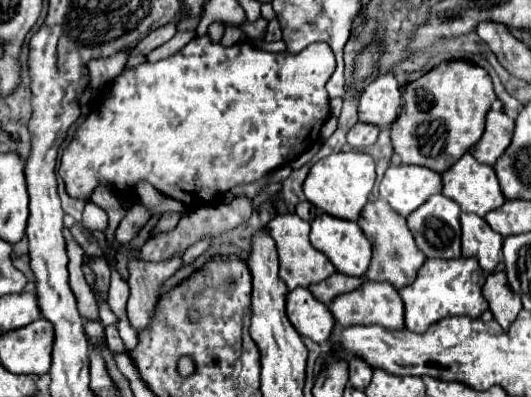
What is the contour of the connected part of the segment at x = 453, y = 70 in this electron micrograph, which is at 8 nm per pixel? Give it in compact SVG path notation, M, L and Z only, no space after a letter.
M443 61L429 73L407 83L403 99L405 105L391 123L395 153L407 165L423 165L443 173L483 135L485 113L495 101L495 91L483 67L469 61Z

